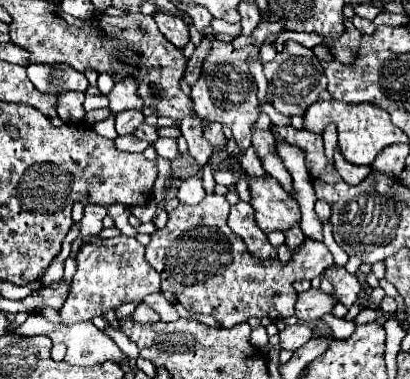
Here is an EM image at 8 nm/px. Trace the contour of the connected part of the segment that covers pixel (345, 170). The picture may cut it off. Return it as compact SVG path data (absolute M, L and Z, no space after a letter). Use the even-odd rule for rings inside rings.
M335 150L335 168L347 184L359 184L365 180L365 176L371 174L371 166L349 166L349 162L341 158L339 150Z

